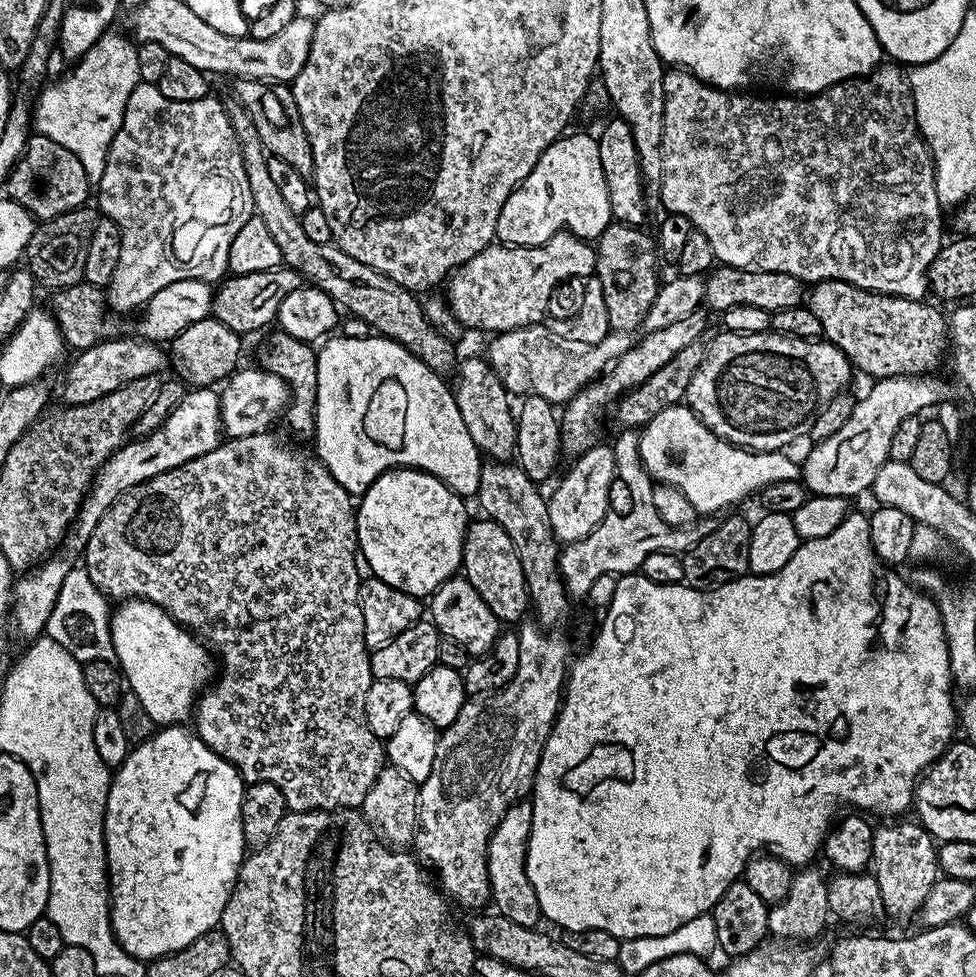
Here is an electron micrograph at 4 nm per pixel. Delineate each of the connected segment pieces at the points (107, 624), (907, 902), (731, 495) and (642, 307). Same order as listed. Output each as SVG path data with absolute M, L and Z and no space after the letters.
M74 566L62 581L62 590L58 590L58 602L54 602L54 610L50 610L46 635L54 638L62 650L81 662L115 661L109 597L100 592L94 582L90 582L90 574L83 566Z
M903 820L881 823L884 825L875 829L872 843L870 875L878 882L878 890L882 890L882 906L889 917L915 917L938 878L937 841L923 824Z
M683 403L662 410L662 414L654 414L639 438L640 461L648 475L653 481L682 490L700 514L720 514L735 509L732 507L747 496L755 497L760 487L771 483L771 478L792 478L798 472L797 461L795 464L784 450L757 452L721 439L712 442L716 444L708 444L708 427L697 422L692 409Z
M613 222L606 226L594 244L594 274L602 282L602 294L606 294L606 315L610 318L611 331L616 334L629 334L643 325L662 283L662 276L656 273L656 241L651 235L648 237L644 230L635 224Z

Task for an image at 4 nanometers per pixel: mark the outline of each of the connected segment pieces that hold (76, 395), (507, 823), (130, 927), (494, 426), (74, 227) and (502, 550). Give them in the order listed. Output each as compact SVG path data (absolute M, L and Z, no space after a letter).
M133 338L133 340L108 340L101 339L100 343L83 349L80 356L68 368L64 376L64 401L65 405L85 404L91 400L102 398L122 386L126 382L134 382L134 378L155 376L161 370L166 360L166 352L159 344L150 340Z
M521 798L508 807L506 814L502 814L488 843L488 881L492 891L491 903L493 905L496 903L495 911L499 915L510 918L510 922L518 922L518 926L527 928L536 928L542 920L538 894L534 894L534 886L530 886L530 878L526 878L524 869L533 822L534 810L531 799Z
M184 726L161 727L145 744L135 745L119 768L115 769L108 785L106 810L104 811L104 845L108 859L108 890L110 893L110 915L112 917L112 933L116 941L135 960L157 960L171 952L182 950L182 946L190 946L194 938L202 938L202 934L213 931L222 918L222 910L236 885L236 876L240 873L240 865L244 862L246 845L242 830L242 802L244 801L244 779L240 771L230 762L226 762L214 750L210 750L200 741L195 731Z
M472 356L469 360L459 361L455 376L454 395L470 438L474 438L477 448L485 457L496 462L511 461L516 446L516 417L514 404L512 408L511 402L508 401L511 400L510 393L504 388L498 374L487 359L480 357L479 360L478 357Z
M91 206L75 208L66 214L58 214L52 220L45 220L30 238L26 267L32 277L43 287L45 284L48 290L63 290L83 281L86 250L90 250L90 242L94 238L98 219L97 209L92 208Z
M479 519L469 523L468 533L464 535L462 575L470 582L470 586L474 586L474 590L478 590L482 602L490 606L497 620L512 626L523 621L527 617L524 615L530 612L526 574L522 574L522 562L510 534L506 534L506 530L502 530L496 520Z

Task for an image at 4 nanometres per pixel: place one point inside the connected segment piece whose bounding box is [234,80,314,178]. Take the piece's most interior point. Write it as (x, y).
(275, 115)

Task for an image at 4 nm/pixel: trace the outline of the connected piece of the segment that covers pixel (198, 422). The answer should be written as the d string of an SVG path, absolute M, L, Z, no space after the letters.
M193 387L185 391L182 402L178 402L175 410L162 422L158 430L143 438L129 439L119 448L96 473L92 487L74 521L74 535L71 537L76 550L83 549L88 543L90 534L94 534L94 526L106 514L106 510L123 492L170 470L174 466L182 466L222 443L222 427L220 421L220 395L215 387Z

